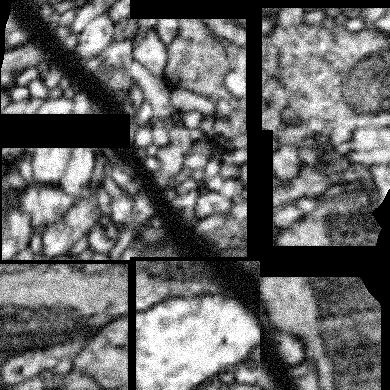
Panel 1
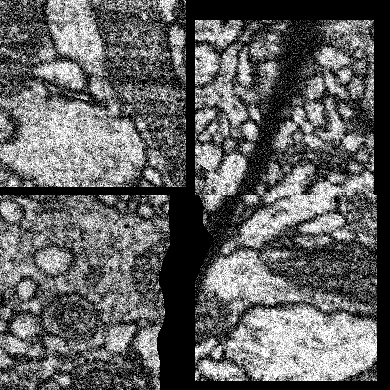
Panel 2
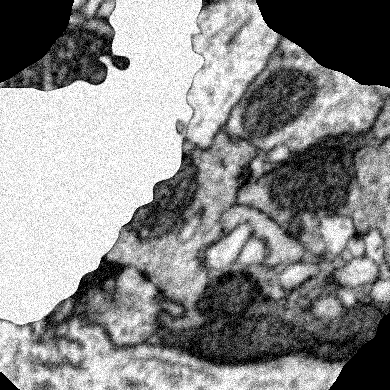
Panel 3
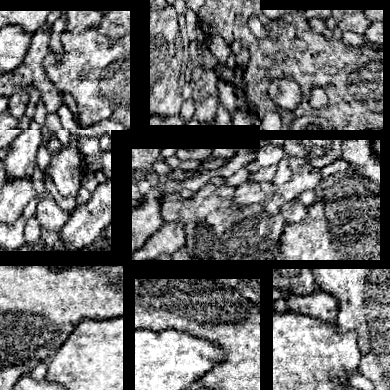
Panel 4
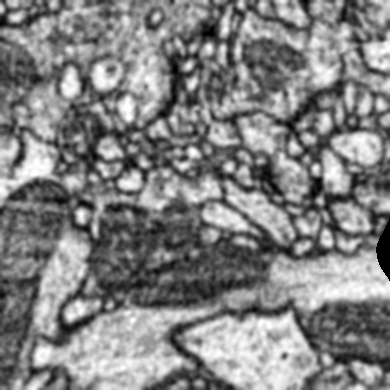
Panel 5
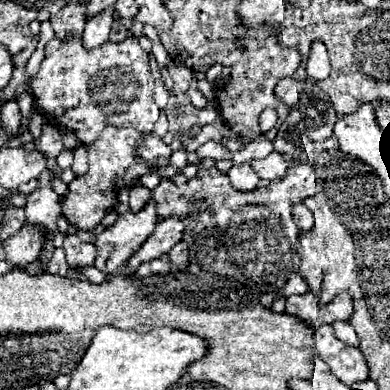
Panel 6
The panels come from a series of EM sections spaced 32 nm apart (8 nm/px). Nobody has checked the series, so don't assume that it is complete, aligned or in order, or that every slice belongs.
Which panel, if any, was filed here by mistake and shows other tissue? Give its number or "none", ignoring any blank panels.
3

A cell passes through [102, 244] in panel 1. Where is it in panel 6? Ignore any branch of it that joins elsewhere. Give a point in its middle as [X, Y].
[79, 254]

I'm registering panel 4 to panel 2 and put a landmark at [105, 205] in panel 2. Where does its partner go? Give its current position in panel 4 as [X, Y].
[312, 33]

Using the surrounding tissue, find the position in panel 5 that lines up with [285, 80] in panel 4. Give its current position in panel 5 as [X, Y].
[104, 59]

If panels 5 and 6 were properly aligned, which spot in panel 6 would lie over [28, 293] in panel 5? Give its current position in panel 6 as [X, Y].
[360, 255]

